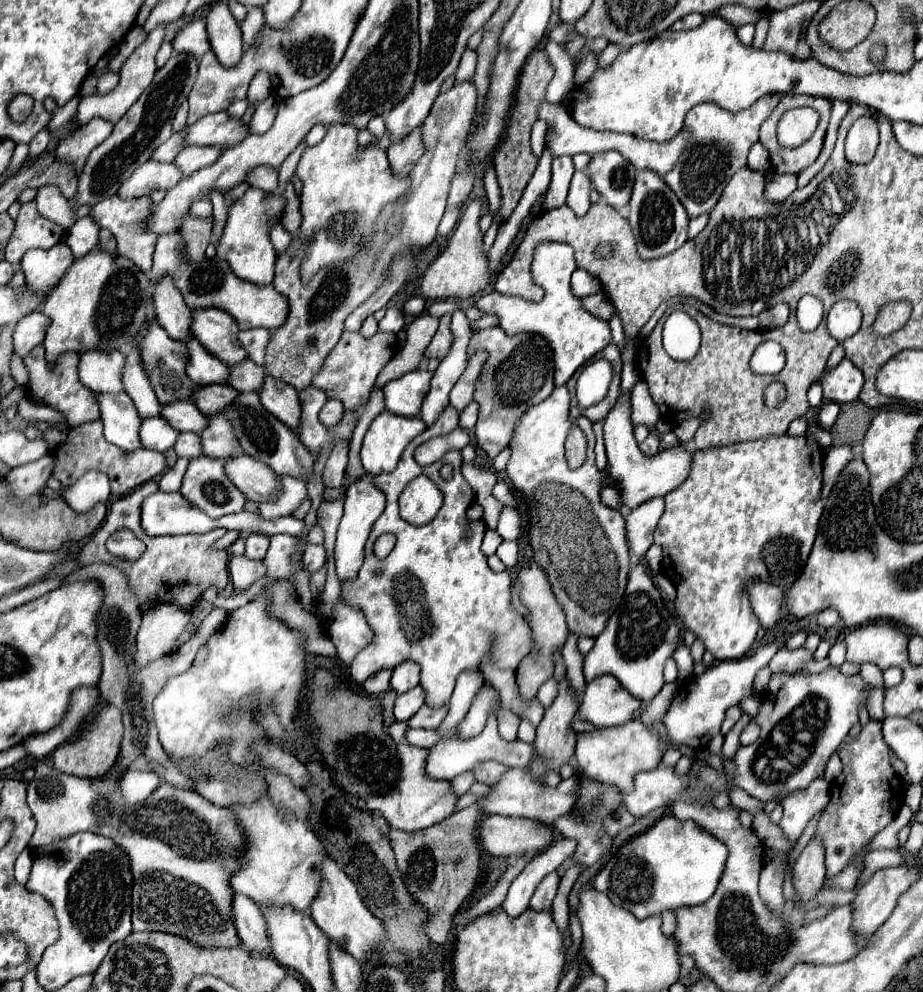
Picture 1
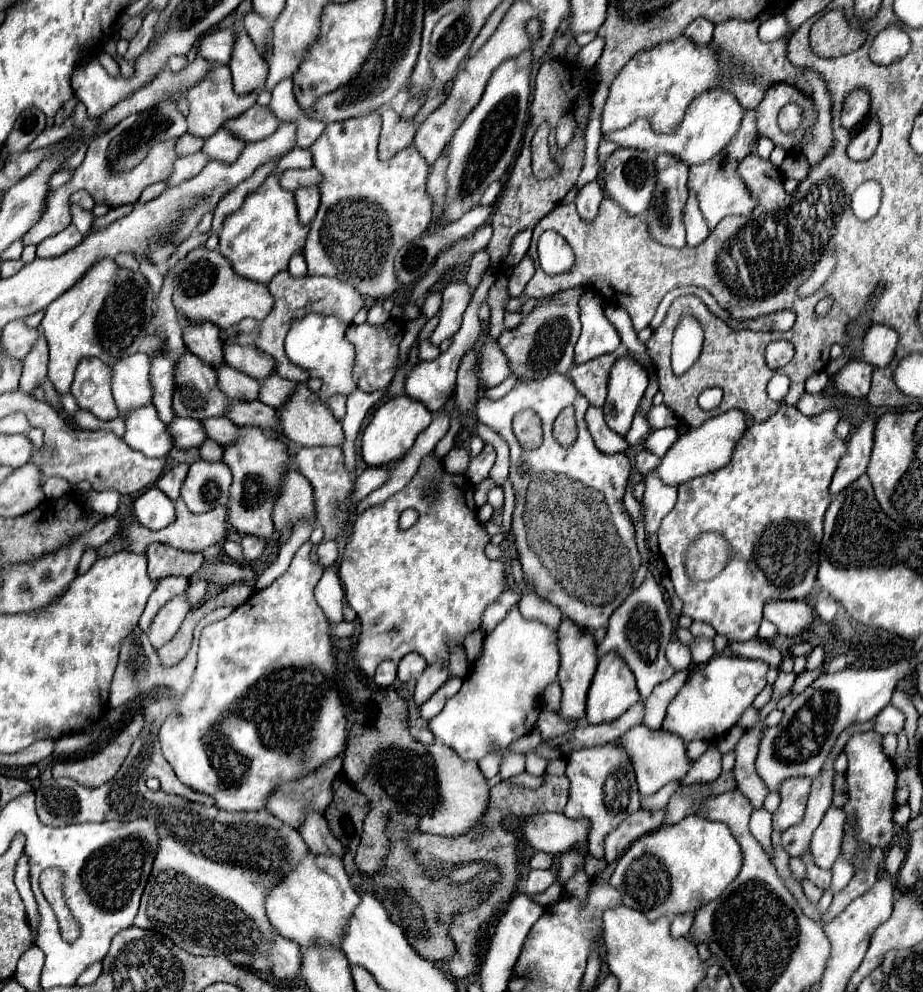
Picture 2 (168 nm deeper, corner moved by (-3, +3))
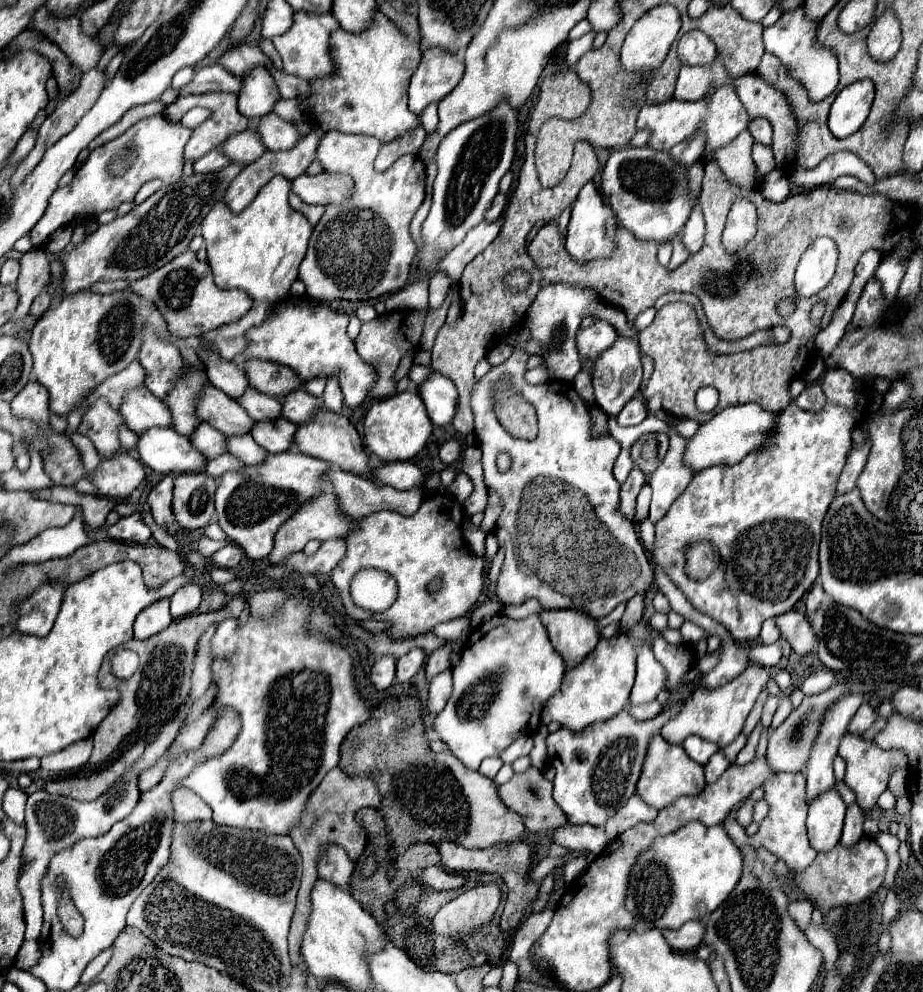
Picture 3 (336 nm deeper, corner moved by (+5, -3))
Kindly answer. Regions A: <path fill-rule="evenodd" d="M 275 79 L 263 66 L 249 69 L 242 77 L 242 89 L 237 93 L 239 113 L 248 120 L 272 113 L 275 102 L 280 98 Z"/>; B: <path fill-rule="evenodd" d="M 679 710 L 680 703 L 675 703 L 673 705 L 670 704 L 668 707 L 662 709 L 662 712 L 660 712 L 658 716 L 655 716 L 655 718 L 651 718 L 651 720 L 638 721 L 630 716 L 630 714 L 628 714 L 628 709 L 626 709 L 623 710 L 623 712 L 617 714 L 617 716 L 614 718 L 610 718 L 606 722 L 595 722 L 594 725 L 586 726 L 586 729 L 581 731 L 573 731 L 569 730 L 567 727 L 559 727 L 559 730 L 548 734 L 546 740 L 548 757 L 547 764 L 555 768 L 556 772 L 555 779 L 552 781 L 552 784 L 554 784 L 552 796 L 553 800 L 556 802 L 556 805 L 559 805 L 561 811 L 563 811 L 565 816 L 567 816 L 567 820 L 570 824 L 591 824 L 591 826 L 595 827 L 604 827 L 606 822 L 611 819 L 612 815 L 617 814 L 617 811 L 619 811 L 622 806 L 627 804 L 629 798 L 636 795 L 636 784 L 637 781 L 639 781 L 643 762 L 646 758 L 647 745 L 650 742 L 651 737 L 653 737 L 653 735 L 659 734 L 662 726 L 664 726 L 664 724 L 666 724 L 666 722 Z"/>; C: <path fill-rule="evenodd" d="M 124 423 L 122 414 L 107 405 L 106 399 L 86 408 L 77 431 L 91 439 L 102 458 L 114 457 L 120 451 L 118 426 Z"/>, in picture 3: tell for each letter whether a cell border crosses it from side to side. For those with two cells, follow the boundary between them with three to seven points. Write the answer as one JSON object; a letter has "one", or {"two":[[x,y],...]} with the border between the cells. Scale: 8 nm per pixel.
{"A":"one","B":"one","C":"one"}

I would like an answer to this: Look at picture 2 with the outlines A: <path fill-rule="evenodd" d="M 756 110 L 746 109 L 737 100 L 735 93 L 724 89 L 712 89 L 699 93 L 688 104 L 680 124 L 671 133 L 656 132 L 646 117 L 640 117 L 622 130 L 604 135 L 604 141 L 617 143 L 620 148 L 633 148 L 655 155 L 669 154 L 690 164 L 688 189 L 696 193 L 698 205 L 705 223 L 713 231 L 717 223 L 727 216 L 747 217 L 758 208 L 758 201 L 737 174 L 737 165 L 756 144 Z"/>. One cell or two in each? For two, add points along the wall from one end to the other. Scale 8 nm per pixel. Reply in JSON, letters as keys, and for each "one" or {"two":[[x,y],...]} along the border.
{"A":{"two":[[746,109],[737,133],[726,145],[726,148],[720,154],[705,162],[690,165]]}}

